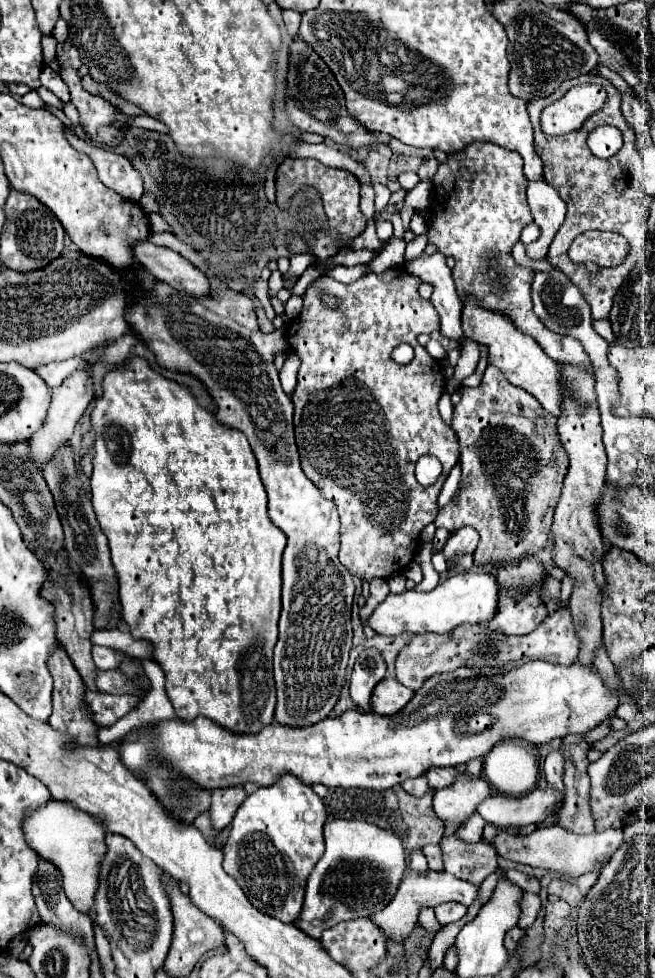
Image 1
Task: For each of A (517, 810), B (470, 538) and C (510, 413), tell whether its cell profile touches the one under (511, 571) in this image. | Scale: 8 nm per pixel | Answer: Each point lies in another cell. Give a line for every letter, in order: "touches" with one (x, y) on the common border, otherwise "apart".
A: apart
B: apart
C: touches (511, 563)

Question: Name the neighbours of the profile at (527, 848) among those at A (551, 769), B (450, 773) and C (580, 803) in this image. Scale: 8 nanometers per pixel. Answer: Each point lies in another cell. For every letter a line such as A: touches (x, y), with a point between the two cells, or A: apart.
A: apart
B: apart
C: touches (572, 831)

